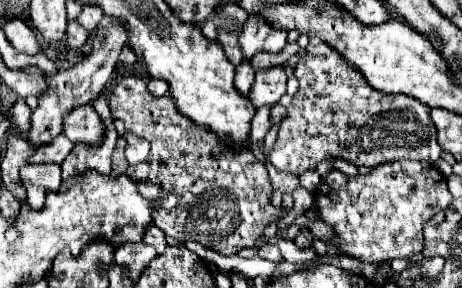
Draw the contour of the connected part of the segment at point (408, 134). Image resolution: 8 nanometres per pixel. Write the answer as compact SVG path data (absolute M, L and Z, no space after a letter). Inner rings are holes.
M312 37L306 51L308 55L298 61L294 69L294 77L300 83L298 93L280 125L274 149L268 153L268 161L278 171L300 175L306 169L316 169L318 161L334 157L364 167L376 167L396 159L438 163L442 149L438 147L436 127L428 115L430 107L402 93L376 93L376 89L372 89L344 57L330 49L330 45L324 45L320 37Z

